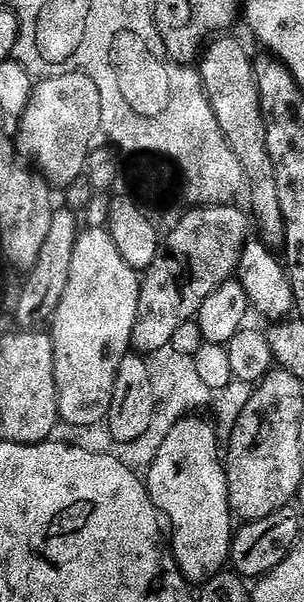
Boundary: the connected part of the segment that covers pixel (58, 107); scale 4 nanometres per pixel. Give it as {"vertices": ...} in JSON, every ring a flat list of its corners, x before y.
{"vertices":[[78,71,35,82,32,97,17,123,19,156,29,160,55,188,72,187,85,176,86,159,94,145,92,139,101,132,100,95,96,85]]}

